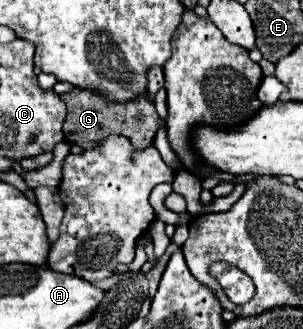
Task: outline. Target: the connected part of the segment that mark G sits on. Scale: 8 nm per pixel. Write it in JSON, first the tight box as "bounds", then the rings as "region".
{"bounds":[60,88,158,150],"region":[[[72,88],[70,92],[62,94],[60,98],[66,102],[67,116],[63,125],[63,133],[70,144],[78,142],[78,146],[88,150],[88,148],[96,148],[96,144],[100,144],[100,140],[104,140],[112,134],[126,136],[134,144],[136,150],[144,150],[148,146],[152,146],[152,142],[154,142],[154,136],[158,130],[158,112],[154,108],[154,102],[144,94],[130,102],[110,102],[92,90]]]}

